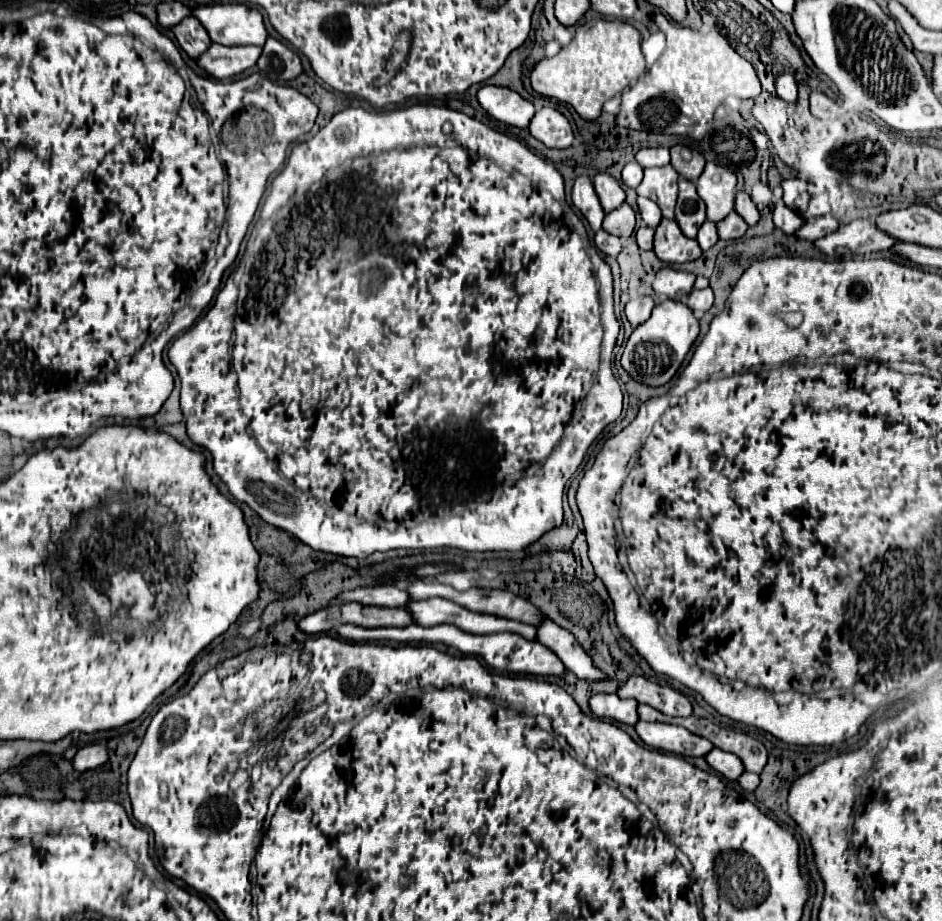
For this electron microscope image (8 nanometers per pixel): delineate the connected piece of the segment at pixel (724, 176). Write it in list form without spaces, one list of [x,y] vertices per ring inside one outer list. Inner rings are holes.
[[[708,162],[702,176],[696,180],[696,188],[706,204],[706,218],[710,222],[720,222],[734,210],[736,176],[728,168]]]

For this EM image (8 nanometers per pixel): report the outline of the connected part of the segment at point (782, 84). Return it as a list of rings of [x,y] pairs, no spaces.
[[[784,74],[782,78],[778,78],[778,96],[786,102],[798,100],[798,84],[790,74]]]

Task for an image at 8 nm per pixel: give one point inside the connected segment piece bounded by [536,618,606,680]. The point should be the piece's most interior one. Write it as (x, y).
(561, 642)

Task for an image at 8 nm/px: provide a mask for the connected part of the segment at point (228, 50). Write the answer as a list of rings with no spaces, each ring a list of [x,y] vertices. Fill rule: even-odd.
[[[212,42],[210,48],[196,60],[196,64],[210,76],[224,80],[252,68],[262,50],[258,46],[222,46]]]

